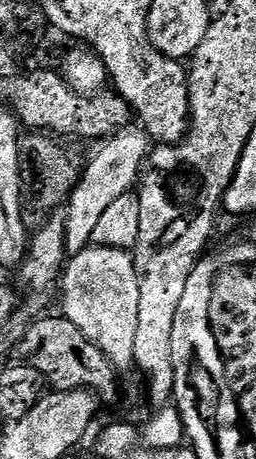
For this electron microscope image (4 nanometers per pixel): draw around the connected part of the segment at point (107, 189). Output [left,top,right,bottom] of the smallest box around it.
[65,127,149,256]

